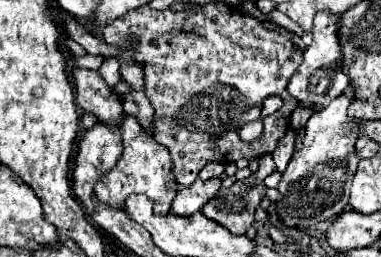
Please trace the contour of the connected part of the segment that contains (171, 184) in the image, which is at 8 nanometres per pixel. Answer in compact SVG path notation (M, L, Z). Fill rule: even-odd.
M125 115L125 119L121 121L119 133L121 133L121 141L123 141L121 161L117 161L117 165L99 179L99 183L95 187L97 199L103 201L103 203L107 203L107 205L111 205L111 207L115 207L115 209L121 209L123 203L125 203L125 199L131 193L143 193L143 195L147 195L153 201L155 213L159 213L159 215L169 213L171 201L173 201L179 185L175 183L175 177L171 173L171 155L169 155L167 147L163 147L161 143L157 143L137 123L137 119L129 117L129 115Z

